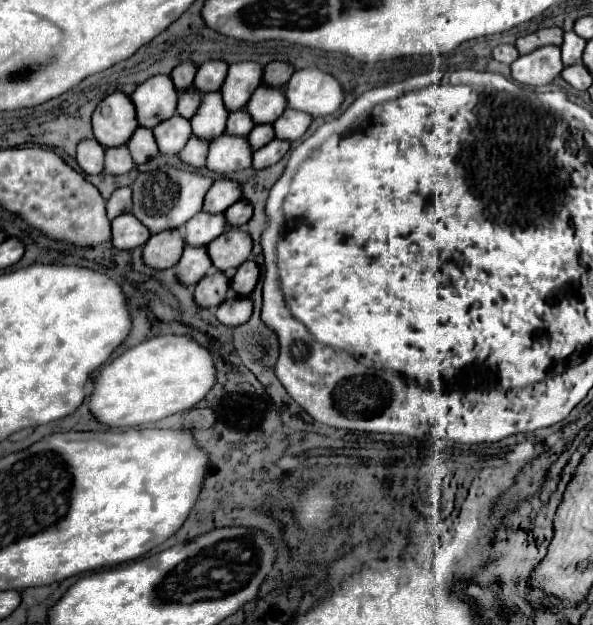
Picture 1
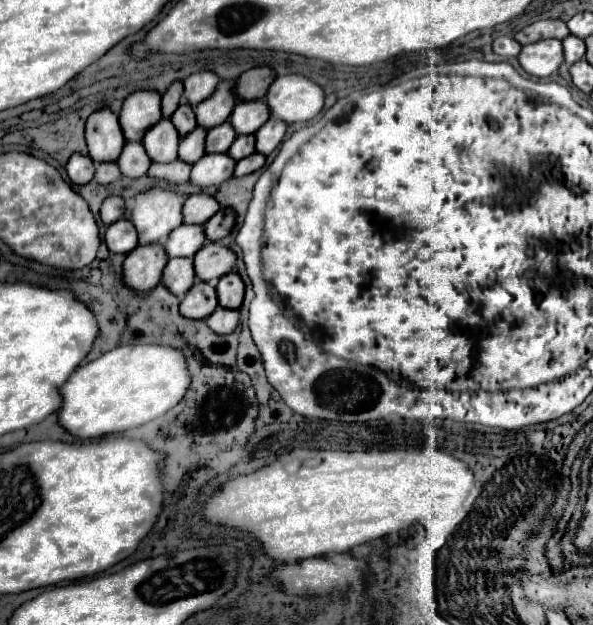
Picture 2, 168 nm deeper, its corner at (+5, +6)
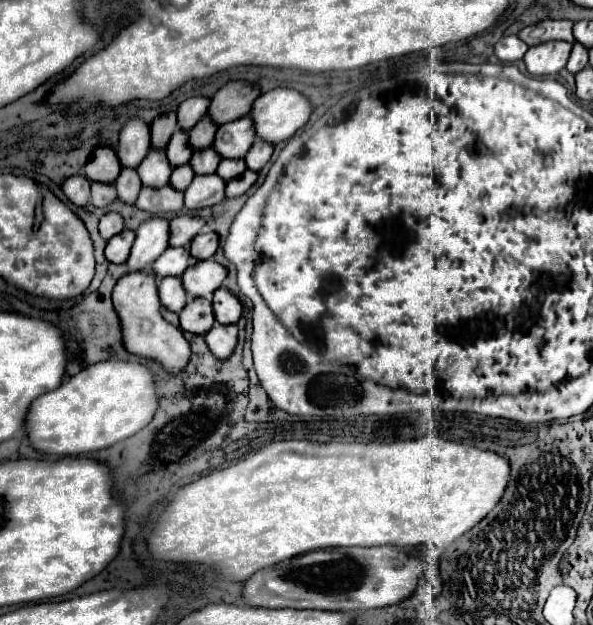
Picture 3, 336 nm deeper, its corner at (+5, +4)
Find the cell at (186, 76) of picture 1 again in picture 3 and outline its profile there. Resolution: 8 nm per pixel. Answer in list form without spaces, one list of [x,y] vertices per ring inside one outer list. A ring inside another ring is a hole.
[[[167,113],[157,117],[151,123],[151,147],[153,149],[165,149],[171,135],[177,133],[177,115],[175,113]]]

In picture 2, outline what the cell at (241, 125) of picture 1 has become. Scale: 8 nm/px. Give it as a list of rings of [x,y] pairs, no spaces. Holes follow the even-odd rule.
[[[225,121],[225,125],[217,125],[217,129],[209,129],[207,133],[207,153],[227,151],[235,141],[237,133],[233,133],[233,125]]]

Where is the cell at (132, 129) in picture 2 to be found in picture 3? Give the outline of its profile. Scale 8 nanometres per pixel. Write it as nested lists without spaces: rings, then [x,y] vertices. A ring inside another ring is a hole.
[[[131,119],[119,133],[119,145],[117,145],[117,157],[121,167],[137,167],[141,159],[151,149],[151,135],[149,125],[145,125],[141,119]]]

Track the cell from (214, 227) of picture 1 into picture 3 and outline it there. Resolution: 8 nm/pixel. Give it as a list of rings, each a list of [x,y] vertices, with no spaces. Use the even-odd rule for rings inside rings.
[[[169,247],[151,267],[155,279],[161,281],[165,277],[181,277],[183,271],[189,267],[189,259],[191,255],[185,247]]]

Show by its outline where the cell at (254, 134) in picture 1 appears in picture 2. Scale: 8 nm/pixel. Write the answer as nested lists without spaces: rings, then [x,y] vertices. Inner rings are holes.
[[[247,135],[247,137],[237,137],[237,139],[233,141],[233,145],[229,147],[227,153],[229,153],[235,161],[239,161],[239,159],[251,155],[253,151],[255,151],[255,135]]]

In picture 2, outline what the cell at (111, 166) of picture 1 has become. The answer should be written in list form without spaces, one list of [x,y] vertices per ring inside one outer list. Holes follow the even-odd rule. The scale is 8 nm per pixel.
[[[103,161],[103,163],[95,163],[95,181],[97,183],[113,183],[117,177],[119,177],[119,169],[117,169],[117,163],[115,161]]]

